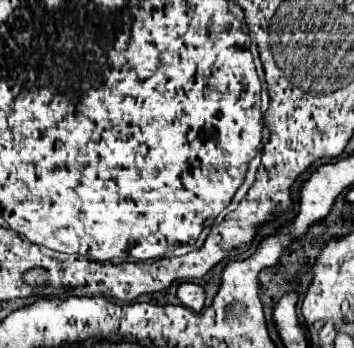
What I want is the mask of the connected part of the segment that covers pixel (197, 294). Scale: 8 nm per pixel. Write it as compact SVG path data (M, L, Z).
M183 282L183 284L177 286L177 298L181 300L183 306L199 312L203 308L203 302L205 302L205 292L199 284Z

